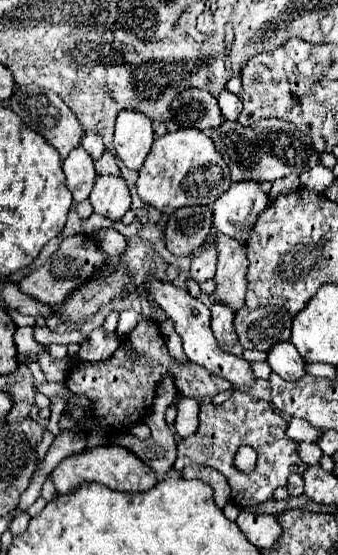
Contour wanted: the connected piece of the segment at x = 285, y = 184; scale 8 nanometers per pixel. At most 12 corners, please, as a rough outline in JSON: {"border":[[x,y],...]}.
{"border":[[291,174],[272,183],[269,198],[275,200],[300,188],[299,177]]}

